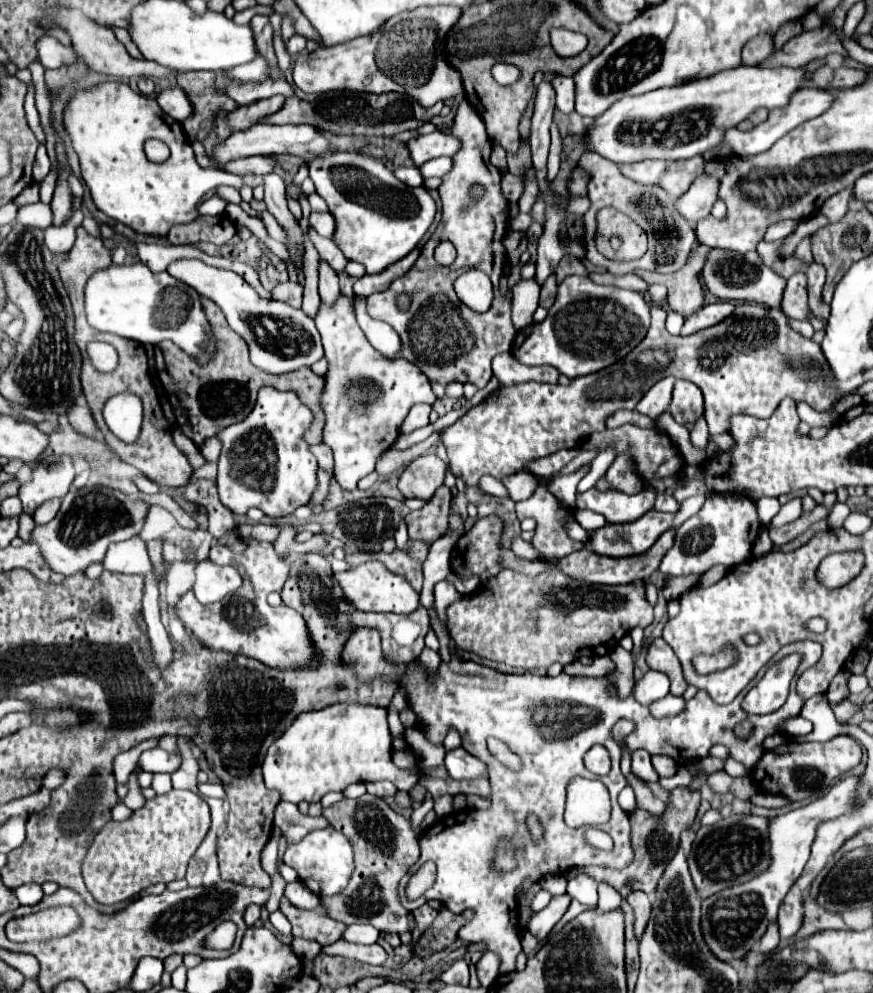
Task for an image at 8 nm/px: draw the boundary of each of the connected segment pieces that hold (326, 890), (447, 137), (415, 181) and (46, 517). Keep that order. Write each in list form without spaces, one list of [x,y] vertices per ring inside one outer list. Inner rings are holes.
[[[332,826],[324,828],[324,830],[312,830],[308,832],[298,844],[292,844],[290,848],[286,848],[282,860],[292,866],[298,872],[300,882],[320,898],[328,898],[328,896],[336,896],[340,892],[344,892],[344,888],[348,886],[348,880],[354,872],[354,850],[348,842],[348,838],[334,830]]]
[[[432,132],[426,136],[420,136],[416,140],[408,142],[410,156],[416,166],[422,166],[426,160],[438,158],[438,156],[452,156],[456,148],[460,148],[460,140],[454,138],[452,134],[444,132]]]
[[[400,166],[394,170],[396,178],[408,186],[420,186],[422,184],[422,174],[418,168],[412,168],[412,166]]]
[[[60,500],[44,502],[44,506],[34,512],[34,522],[36,524],[48,524],[58,514],[58,508],[60,508]]]

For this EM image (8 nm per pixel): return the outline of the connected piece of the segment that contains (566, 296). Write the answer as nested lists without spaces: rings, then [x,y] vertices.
[[[566,276],[558,286],[556,302],[548,310],[546,320],[538,322],[538,324],[534,322],[534,324],[528,324],[526,328],[522,328],[516,334],[512,354],[520,364],[526,364],[526,366],[548,364],[572,380],[578,376],[598,372],[598,370],[618,362],[620,358],[624,358],[628,352],[632,352],[642,342],[642,338],[648,332],[648,326],[650,326],[650,308],[646,306],[640,292],[596,284],[588,276]]]

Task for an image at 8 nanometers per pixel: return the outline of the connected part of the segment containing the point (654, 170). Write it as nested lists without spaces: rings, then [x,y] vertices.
[[[644,160],[644,162],[620,166],[624,176],[628,176],[630,180],[640,182],[640,184],[658,184],[662,174],[666,172],[666,168],[668,168],[666,160]]]

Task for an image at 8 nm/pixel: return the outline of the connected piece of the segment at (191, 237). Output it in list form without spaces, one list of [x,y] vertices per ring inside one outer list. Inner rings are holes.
[[[226,214],[220,216],[200,216],[188,226],[174,226],[168,234],[172,244],[194,244],[194,242],[212,242],[216,246],[226,244],[236,234],[236,226]]]

